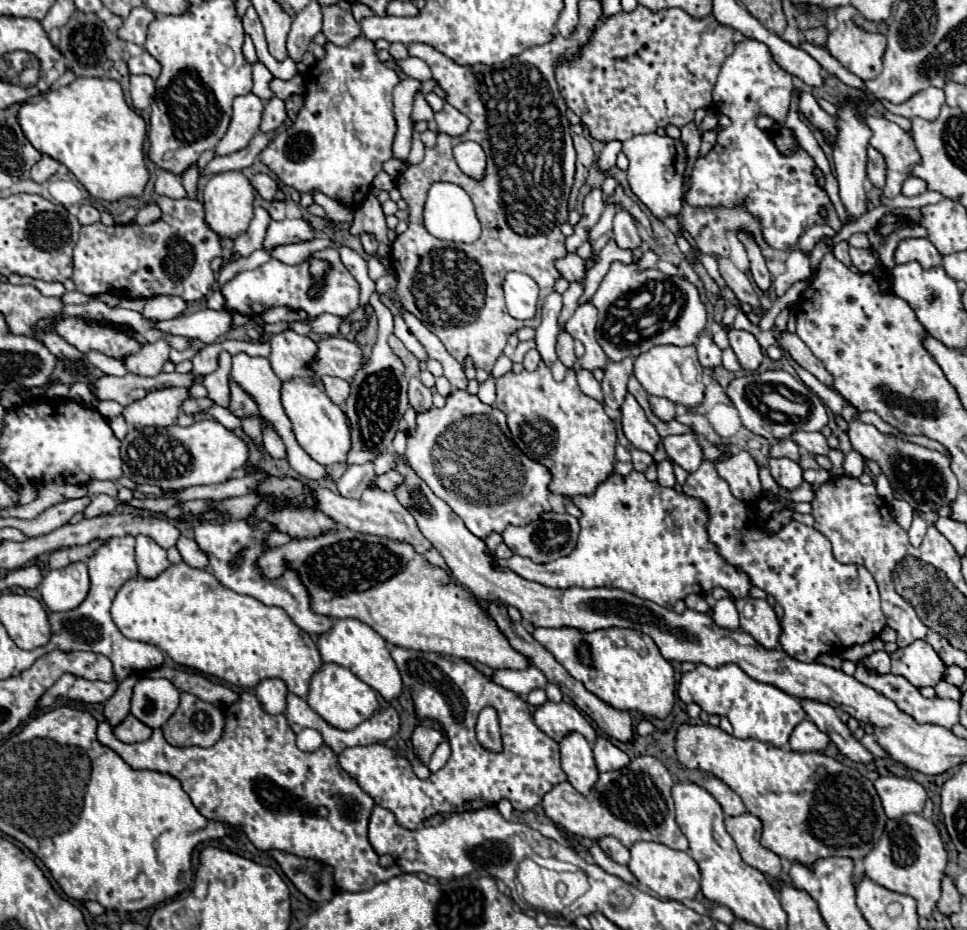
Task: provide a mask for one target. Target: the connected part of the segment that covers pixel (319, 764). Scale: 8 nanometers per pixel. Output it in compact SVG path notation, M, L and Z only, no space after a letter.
M250 692L240 694L240 700L228 706L224 736L210 748L170 746L160 730L154 730L154 734L144 742L124 744L114 736L108 722L98 724L98 742L120 754L124 762L128 762L136 770L156 770L180 780L184 792L190 796L202 816L236 828L240 826L258 850L268 852L270 848L276 848L296 856L322 860L334 866L334 880L340 890L362 892L400 874L398 866L382 868L378 864L378 854L368 842L368 820L374 808L374 800L340 768L338 756L328 746L322 746L312 754L302 752L296 746L296 736L286 716L272 716L264 712L256 696Z

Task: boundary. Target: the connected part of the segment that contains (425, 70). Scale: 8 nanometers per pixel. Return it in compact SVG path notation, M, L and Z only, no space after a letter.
M406 58L406 60L398 60L398 64L400 64L400 68L402 68L402 72L406 74L406 76L410 76L410 78L416 78L416 80L420 80L420 82L426 82L426 80L430 80L432 78L432 72L430 72L430 68L428 68L428 64L424 62L424 60L420 60L420 58Z

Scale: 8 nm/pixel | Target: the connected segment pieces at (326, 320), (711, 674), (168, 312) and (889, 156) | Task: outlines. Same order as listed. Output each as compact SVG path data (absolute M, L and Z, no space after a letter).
M322 314L314 320L306 320L306 322L294 322L292 328L298 334L308 334L308 332L318 332L318 334L328 334L328 336L336 336L338 334L338 326L340 322L344 322L344 318L334 316L334 314Z
M698 664L692 672L686 672L682 676L678 696L686 704L696 702L708 714L728 716L736 738L756 738L778 748L788 744L794 726L806 718L806 712L802 710L798 698L786 694L772 684L750 678L736 664L726 664L720 668L708 668L704 664Z
M154 296L150 300L146 300L144 312L142 316L148 320L170 320L180 316L186 310L186 300L182 300L180 296Z
M864 114L864 120L874 132L870 144L882 152L888 166L888 176L882 192L886 196L898 196L902 192L904 180L910 178L910 168L918 164L918 150L914 148L914 140L910 140L908 132L886 118Z

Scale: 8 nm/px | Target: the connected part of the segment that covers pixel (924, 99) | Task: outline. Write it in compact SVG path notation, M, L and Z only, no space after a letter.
M928 88L906 100L904 104L890 104L884 102L884 108L892 114L904 116L904 118L924 118L924 120L936 120L938 112L944 104L944 90L940 88Z

